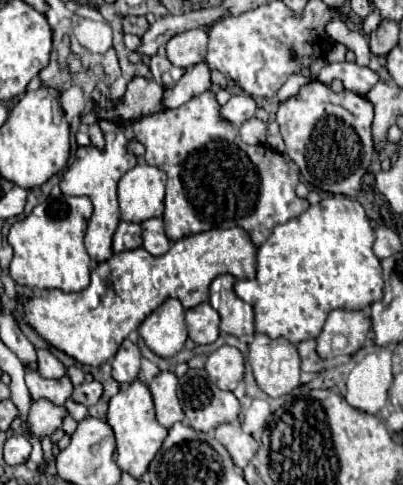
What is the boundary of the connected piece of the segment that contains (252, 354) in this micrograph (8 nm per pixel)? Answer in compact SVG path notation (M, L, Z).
M256 332L250 342L248 362L258 386L272 398L284 396L300 386L300 356L296 346L284 338L272 340Z

